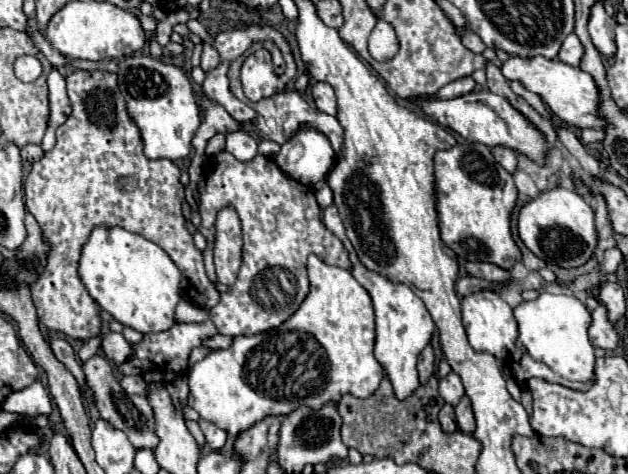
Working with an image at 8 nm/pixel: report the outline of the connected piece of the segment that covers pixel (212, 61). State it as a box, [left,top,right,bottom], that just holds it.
[200,43,220,71]

